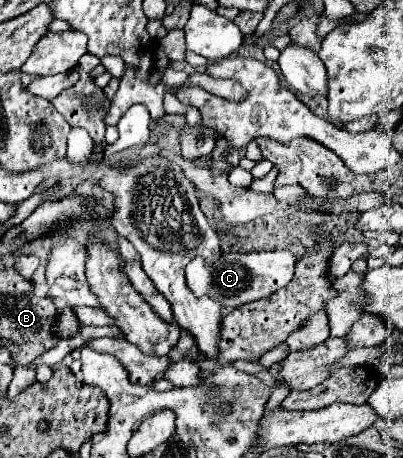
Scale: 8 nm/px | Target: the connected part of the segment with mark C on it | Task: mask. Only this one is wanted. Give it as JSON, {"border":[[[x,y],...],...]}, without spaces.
{"border":[[[222,252],[214,262],[196,258],[186,266],[186,286],[196,298],[210,296],[226,308],[238,308],[246,302],[268,298],[278,288],[284,288],[294,276],[298,258],[290,252]]]}

